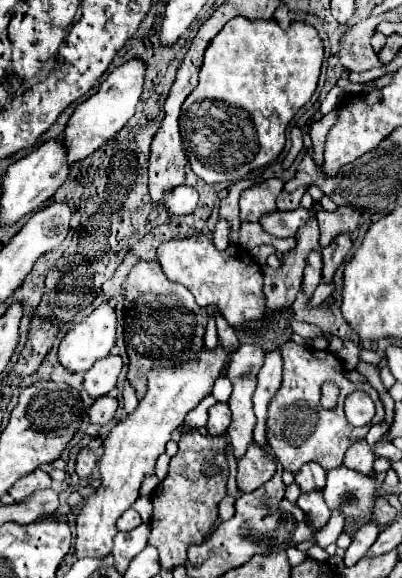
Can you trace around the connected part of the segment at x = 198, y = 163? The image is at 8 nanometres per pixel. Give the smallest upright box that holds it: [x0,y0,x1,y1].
[180,18,322,184]

